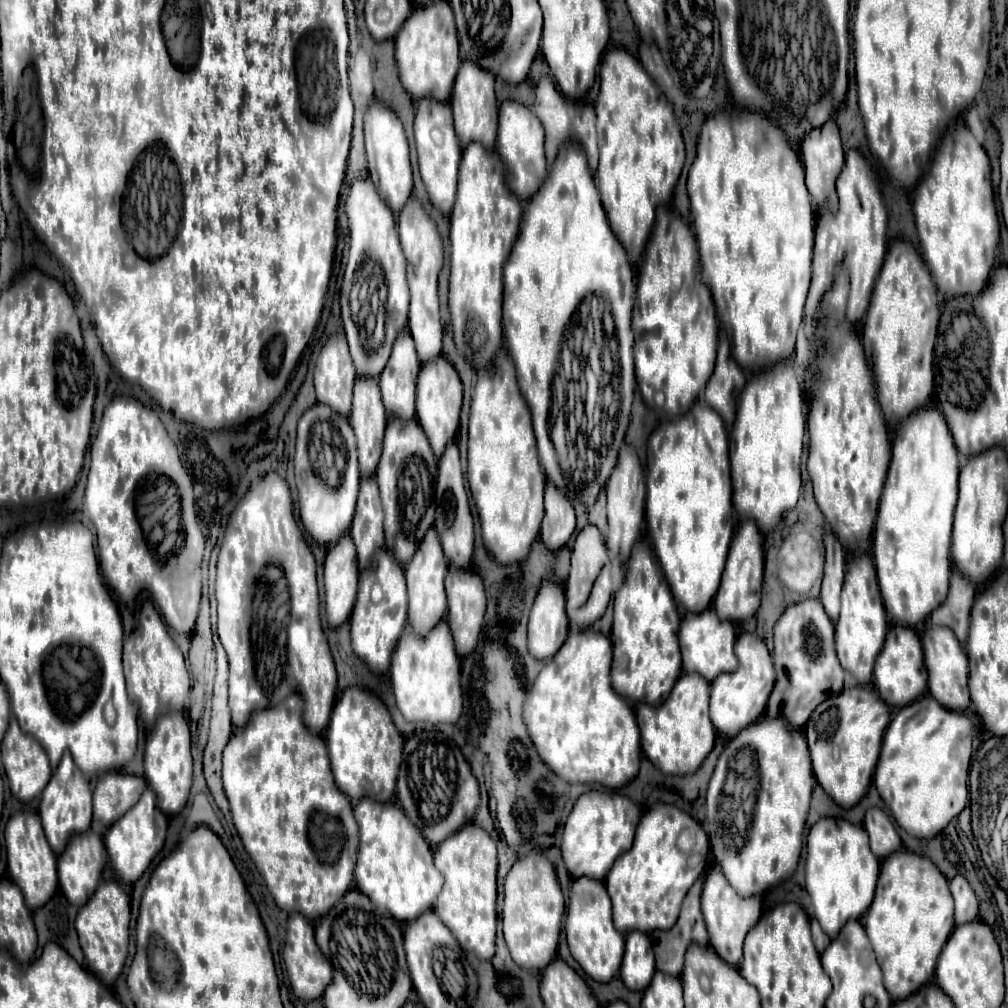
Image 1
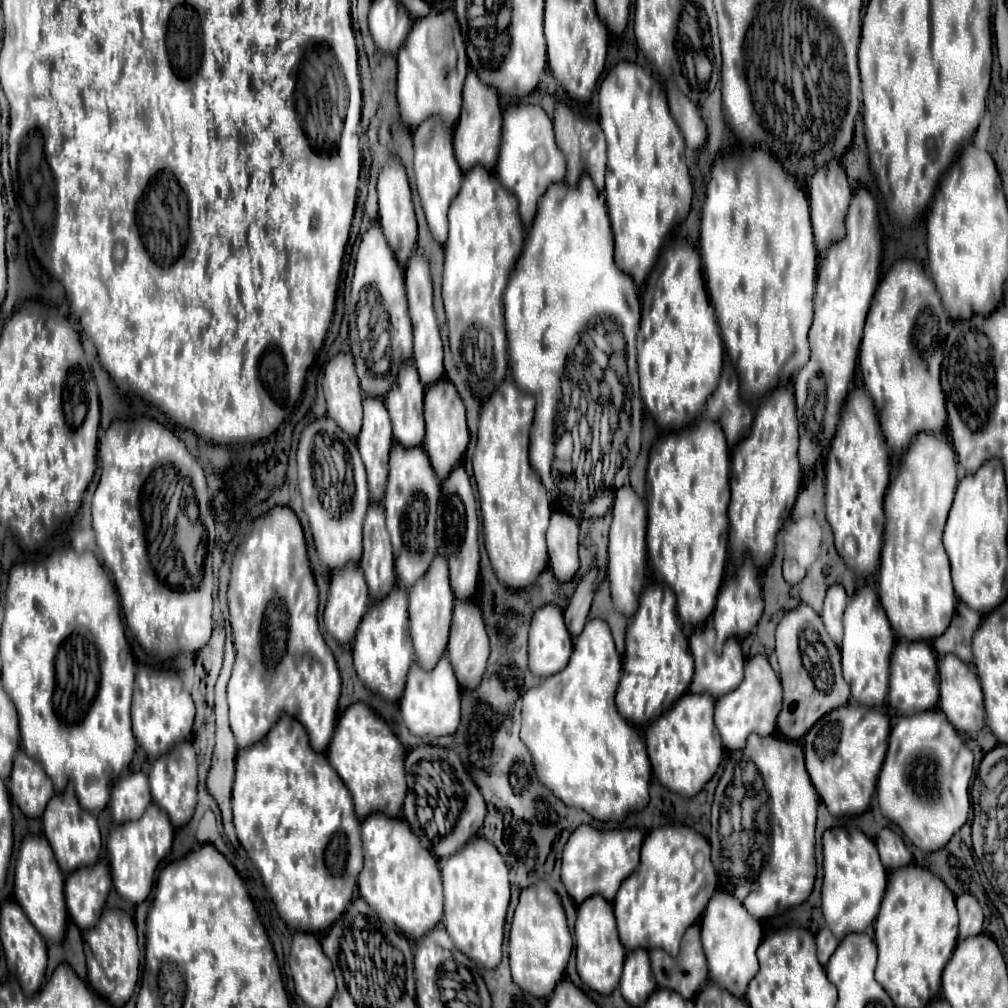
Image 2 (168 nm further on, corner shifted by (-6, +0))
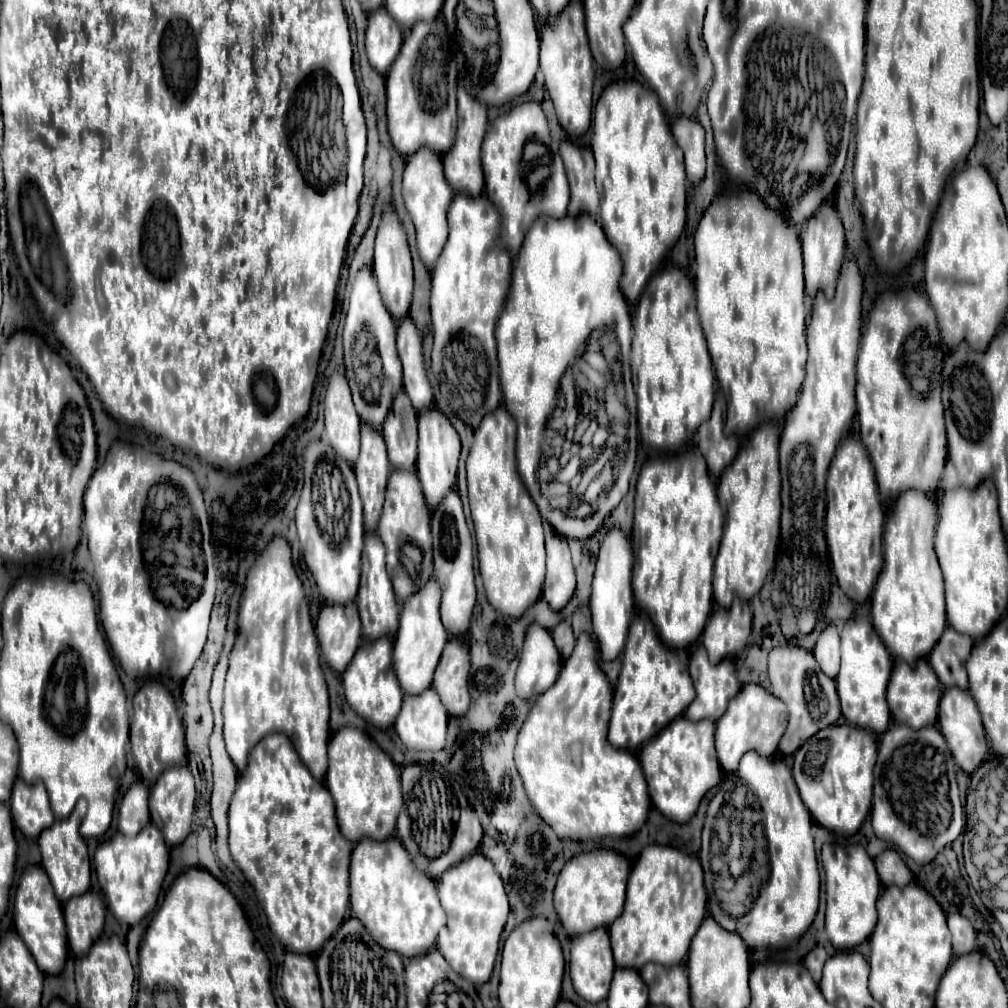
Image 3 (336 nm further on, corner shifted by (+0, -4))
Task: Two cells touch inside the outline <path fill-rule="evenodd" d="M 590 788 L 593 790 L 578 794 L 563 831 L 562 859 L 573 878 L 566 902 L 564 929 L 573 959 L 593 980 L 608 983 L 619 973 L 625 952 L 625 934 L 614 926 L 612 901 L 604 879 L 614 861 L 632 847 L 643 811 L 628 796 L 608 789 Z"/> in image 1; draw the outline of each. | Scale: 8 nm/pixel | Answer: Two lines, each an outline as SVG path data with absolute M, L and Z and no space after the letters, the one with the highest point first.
M590 788L593 790L578 794L572 811L567 816L561 854L571 878L588 876L603 881L614 861L632 847L643 811L641 806L628 796L618 795L608 789Z
M588 876L573 879L566 902L564 929L571 956L588 976L598 982L608 983L619 973L625 952L625 934L614 926L612 901L604 880Z

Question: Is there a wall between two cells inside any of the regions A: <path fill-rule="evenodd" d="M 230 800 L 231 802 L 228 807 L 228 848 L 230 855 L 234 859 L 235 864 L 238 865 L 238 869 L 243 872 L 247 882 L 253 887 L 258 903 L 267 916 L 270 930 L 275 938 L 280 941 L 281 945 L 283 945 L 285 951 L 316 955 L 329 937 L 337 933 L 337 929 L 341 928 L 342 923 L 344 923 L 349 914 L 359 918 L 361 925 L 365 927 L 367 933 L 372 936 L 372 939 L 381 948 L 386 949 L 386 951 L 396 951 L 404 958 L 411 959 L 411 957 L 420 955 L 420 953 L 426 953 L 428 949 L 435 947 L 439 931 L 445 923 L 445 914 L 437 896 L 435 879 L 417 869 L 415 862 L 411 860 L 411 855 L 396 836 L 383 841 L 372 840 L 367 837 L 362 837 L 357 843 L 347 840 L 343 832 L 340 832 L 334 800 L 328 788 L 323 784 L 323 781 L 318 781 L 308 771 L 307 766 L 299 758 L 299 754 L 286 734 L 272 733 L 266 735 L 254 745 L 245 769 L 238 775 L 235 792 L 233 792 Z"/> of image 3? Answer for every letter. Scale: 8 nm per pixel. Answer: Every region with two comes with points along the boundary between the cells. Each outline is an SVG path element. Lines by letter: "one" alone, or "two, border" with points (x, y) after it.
A: two, border (355, 843), (350, 854), (347, 877), (349, 913)

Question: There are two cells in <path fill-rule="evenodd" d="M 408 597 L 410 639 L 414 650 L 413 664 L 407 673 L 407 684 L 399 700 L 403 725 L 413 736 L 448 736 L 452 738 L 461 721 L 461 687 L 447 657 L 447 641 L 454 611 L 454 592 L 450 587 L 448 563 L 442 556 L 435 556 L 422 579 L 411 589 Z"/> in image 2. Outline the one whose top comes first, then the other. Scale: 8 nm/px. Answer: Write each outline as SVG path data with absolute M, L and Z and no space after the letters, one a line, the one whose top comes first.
M435 556L430 568L422 579L411 589L408 597L408 615L410 621L410 639L414 650L413 661L420 668L429 671L435 668L438 661L447 653L451 629L451 617L454 611L454 592L450 587L448 563L442 556Z
M447 655L429 671L420 668L417 662L413 661L407 673L407 684L398 703L403 725L406 725L413 736L421 739L424 739L423 736L452 738L461 721L461 691Z

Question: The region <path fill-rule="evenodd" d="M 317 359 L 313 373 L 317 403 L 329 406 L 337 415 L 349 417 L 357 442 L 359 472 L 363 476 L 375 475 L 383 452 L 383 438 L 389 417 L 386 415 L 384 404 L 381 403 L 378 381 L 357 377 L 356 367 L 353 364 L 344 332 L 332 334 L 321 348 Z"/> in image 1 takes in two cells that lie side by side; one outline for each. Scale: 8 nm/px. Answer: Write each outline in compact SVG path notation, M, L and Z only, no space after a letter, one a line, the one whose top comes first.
M345 333L332 334L321 348L320 354L318 354L316 365L314 366L314 386L317 396L317 403L322 403L337 415L349 417L353 399L353 389L356 383L357 373L356 367L353 364L353 358L349 351L348 340L345 339Z
M357 377L353 389L349 421L355 432L359 472L363 476L375 475L376 467L378 467L383 452L383 438L388 417L389 416L386 415L385 406L381 403L380 386L378 385L377 379Z

